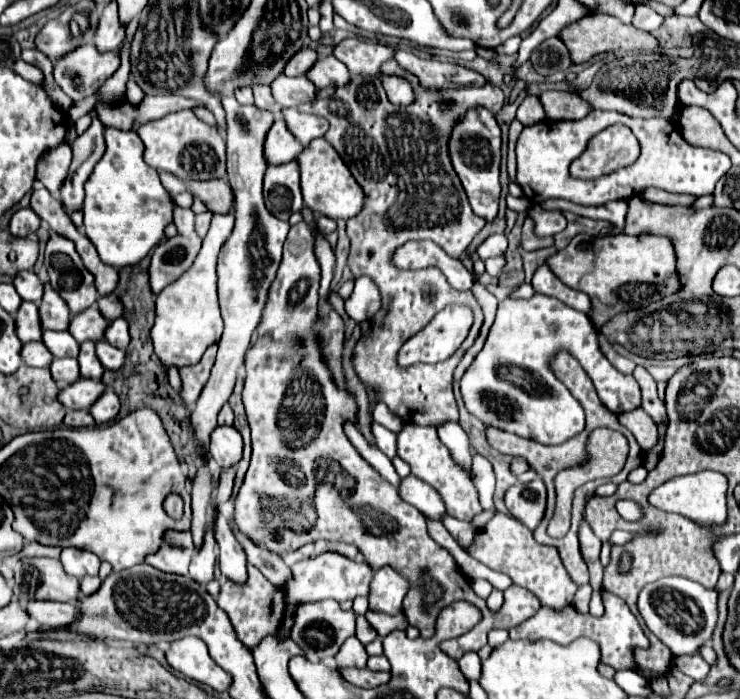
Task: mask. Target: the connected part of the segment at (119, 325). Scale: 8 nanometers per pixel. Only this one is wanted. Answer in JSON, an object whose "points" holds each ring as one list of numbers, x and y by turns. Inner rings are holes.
{"points":[[117,318,117,320,113,320,113,322,109,324,107,332,105,332,105,340,107,340,109,344,113,344,113,346,125,350,127,344,129,344,127,328,129,328,129,324,127,324,125,318]]}

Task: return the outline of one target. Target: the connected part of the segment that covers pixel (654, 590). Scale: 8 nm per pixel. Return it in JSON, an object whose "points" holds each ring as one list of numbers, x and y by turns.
{"points":[[661,578,647,584,639,594,639,612,649,630,671,650,673,656,697,654,711,638,717,624,717,590,709,590,687,578]]}

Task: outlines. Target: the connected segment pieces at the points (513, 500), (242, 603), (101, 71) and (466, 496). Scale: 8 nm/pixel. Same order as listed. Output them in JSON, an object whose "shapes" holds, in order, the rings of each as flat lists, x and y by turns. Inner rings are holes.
{"shapes":[[[535,478,529,484,515,484,507,490,505,504,519,522,523,522,529,530,535,530,547,506,547,490,543,480]],[[247,564,247,568,249,578,245,580,245,586,237,586,237,582,229,582,229,578,221,576,221,594,217,604,227,612,239,640,247,648,253,648,261,642,261,638,273,634,281,626,285,612,285,588,275,588,275,584,271,584,255,566]],[[81,46,55,62,55,82,71,100,91,96,115,70,119,68,119,54,97,52,95,46]],[[405,424,403,430,399,432,397,454,411,466,413,474,417,474,421,480,429,482,441,494,441,498,449,510,449,516,471,522,477,514,483,512,483,508,479,504,477,488,469,480,469,476,451,460,449,450,445,450,445,444,437,438,437,430,433,426],[427,462,429,462,429,466,427,466]]]}

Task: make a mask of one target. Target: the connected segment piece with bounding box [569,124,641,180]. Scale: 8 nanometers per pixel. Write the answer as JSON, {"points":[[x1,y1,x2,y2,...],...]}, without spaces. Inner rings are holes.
{"points":[[613,124,599,132,591,142,583,158,579,156,571,164,571,176,581,180,599,178,611,174,613,170,625,168,639,158,639,142,633,132,623,124]]}

